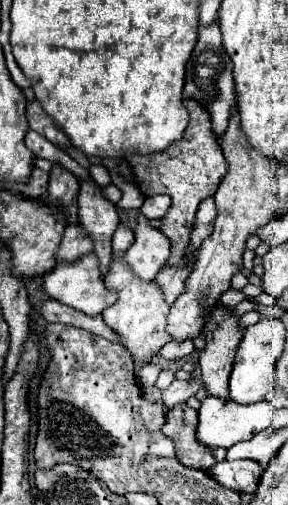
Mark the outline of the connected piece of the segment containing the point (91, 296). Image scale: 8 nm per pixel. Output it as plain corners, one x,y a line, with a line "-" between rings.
87,253
85,257
79,257
77,261
61,261
57,263
57,267
49,273
45,273
45,291
61,301
63,305
69,305
73,309
79,309
87,315
99,315
107,305
111,305
117,299
117,293
105,289
103,277
99,273
99,265
97,265
97,257
93,257
93,253

